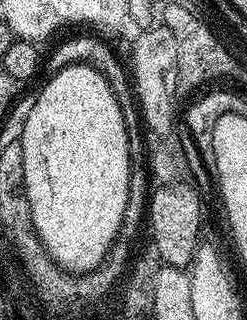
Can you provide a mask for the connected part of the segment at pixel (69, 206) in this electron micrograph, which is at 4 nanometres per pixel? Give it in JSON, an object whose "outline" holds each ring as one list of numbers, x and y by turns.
{"outline":[[75,62,67,68,61,68,58,72,53,73,49,79,50,81,39,90,38,97,35,98,34,105,31,106,30,113,27,114,26,121,22,124,22,137,20,137,24,164,22,187,26,189,28,206,30,207,30,222,43,251,63,272,81,274,91,272,96,266,100,266,102,260,106,259,108,250,114,244,122,225,130,193,130,139,128,138,128,130,124,126,124,114,120,114,120,102,112,90,112,86,108,86,104,74,100,74,90,64]]}

